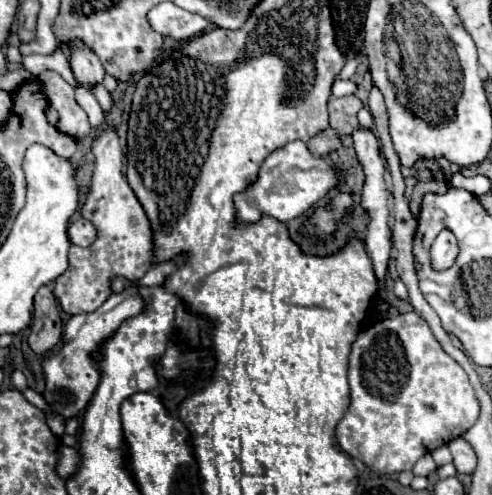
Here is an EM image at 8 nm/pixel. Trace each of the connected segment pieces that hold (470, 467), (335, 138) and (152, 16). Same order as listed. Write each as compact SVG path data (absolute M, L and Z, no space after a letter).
M456 437L448 443L448 449L454 457L454 467L458 473L464 473L464 475L470 475L474 469L476 469L476 455L474 455L474 449L462 439L462 437Z
M328 127L316 133L312 139L308 139L306 145L314 157L328 157L330 153L342 147L342 135L334 127Z
M164 1L156 5L148 13L152 29L162 33L164 37L172 37L178 41L190 41L198 35L202 35L204 29L208 29L210 21L206 17L198 17L196 13L190 13L172 1Z

